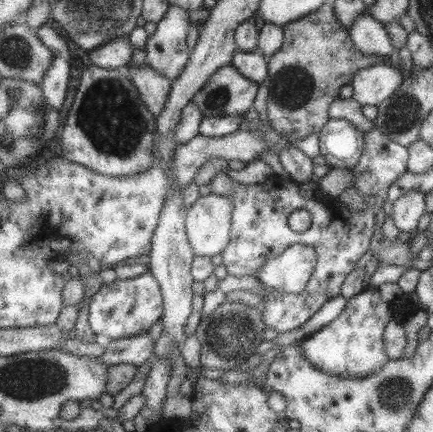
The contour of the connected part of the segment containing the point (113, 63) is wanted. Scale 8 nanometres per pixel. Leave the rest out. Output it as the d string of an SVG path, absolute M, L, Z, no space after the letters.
M123 36L123 38L115 40L115 42L109 42L109 44L91 51L88 63L101 66L101 68L120 70L123 66L131 64L133 56L133 46L131 46L129 38Z

